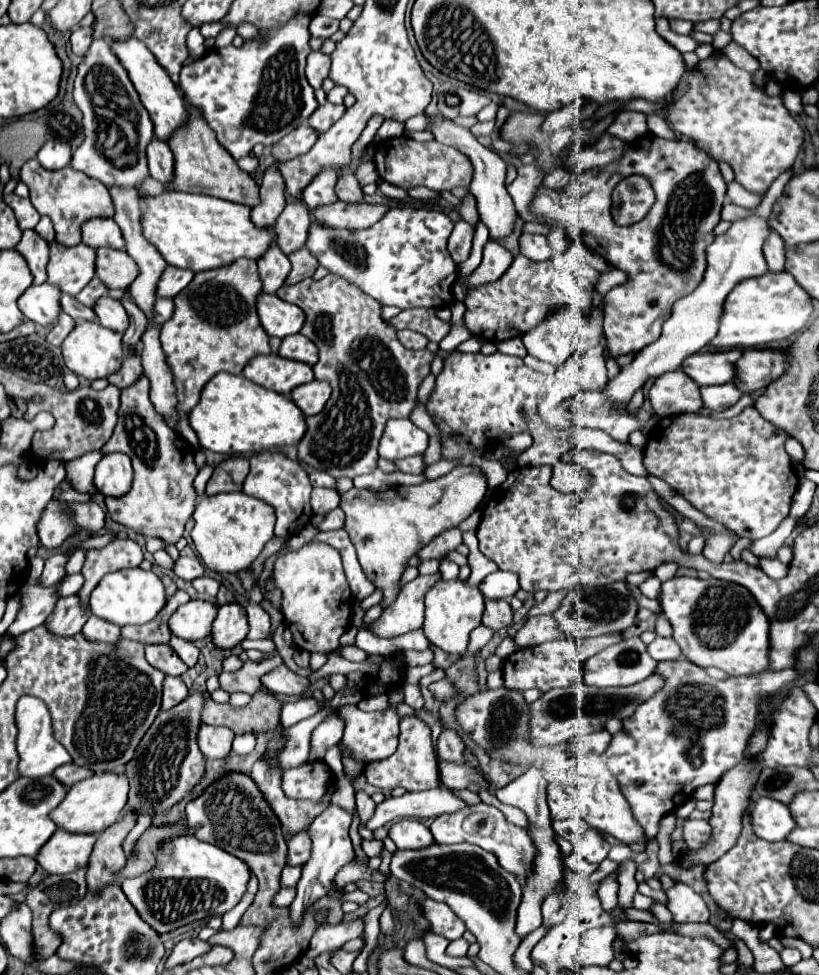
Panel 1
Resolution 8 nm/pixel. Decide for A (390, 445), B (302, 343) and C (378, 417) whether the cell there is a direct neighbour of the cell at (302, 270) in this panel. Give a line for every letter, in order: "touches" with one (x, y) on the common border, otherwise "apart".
A: apart
B: apart
C: touches (298, 282)

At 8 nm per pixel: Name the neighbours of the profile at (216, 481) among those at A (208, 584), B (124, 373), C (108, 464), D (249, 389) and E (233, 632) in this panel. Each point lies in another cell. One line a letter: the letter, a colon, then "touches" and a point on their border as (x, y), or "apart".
A: apart
B: apart
C: apart
D: touches (237, 455)
E: apart

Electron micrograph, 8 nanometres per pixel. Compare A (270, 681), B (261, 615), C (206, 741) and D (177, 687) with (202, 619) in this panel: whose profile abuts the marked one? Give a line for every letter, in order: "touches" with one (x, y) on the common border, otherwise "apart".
A: apart
B: apart
C: apart
D: apart

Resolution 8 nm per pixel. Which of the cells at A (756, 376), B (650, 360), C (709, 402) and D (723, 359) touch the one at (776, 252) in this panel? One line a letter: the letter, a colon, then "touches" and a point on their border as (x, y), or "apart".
A: apart
B: touches (763, 252)
C: apart
D: apart

